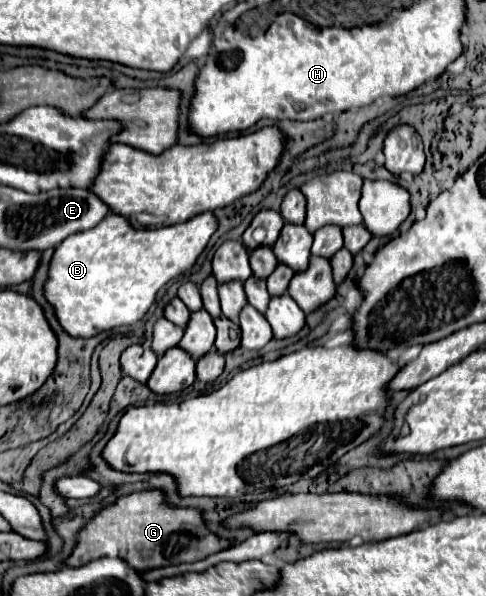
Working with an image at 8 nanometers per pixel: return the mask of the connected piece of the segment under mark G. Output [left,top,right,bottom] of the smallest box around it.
[64,491,228,571]

